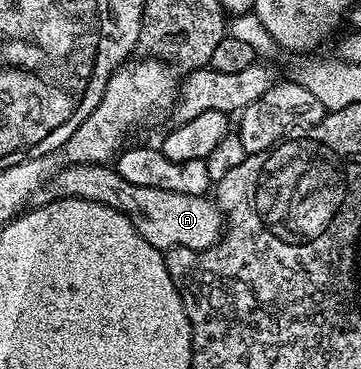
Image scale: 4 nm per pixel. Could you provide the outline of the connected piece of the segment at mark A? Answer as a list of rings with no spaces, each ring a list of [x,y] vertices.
[[[78,163],[55,174],[34,197],[36,204],[55,199],[97,201],[117,209],[157,250],[166,253],[171,247],[204,251],[218,243],[224,230],[223,213],[214,198],[189,193],[169,193],[169,189],[149,189],[149,185],[133,185],[125,181],[114,166],[107,163]]]

